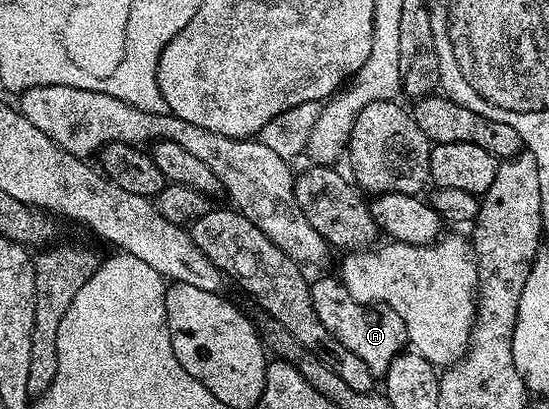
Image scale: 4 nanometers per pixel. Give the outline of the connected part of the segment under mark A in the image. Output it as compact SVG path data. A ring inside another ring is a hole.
M339 278L312 279L312 300L314 313L318 313L318 321L330 329L330 333L344 348L366 361L366 369L374 377L383 377L390 363L409 346L406 325L402 325L402 317L394 313L394 309L379 305L365 305L354 301L344 288Z

